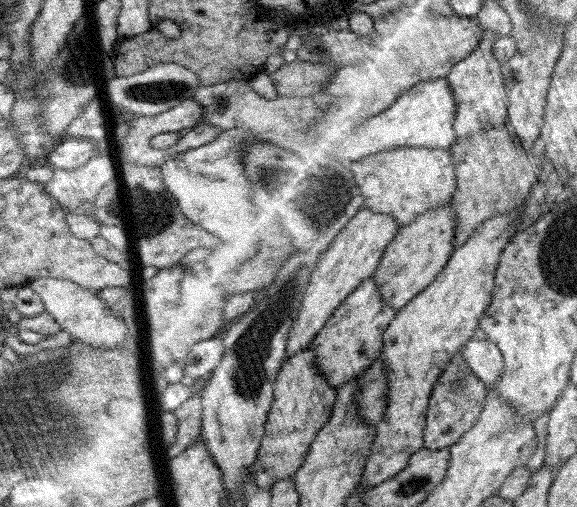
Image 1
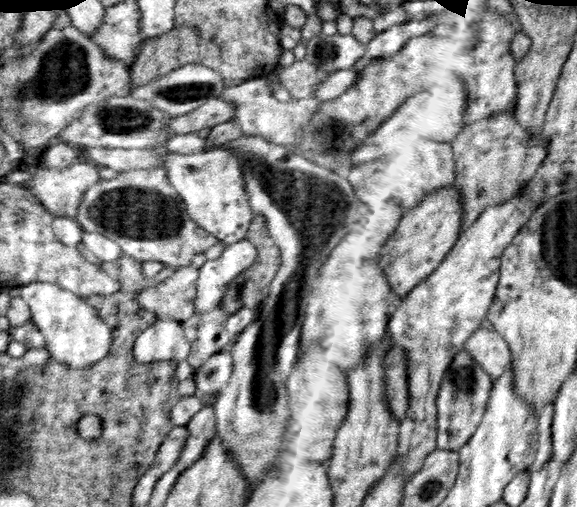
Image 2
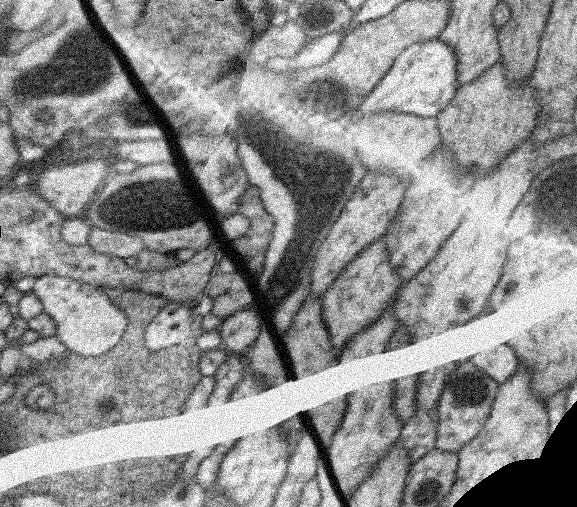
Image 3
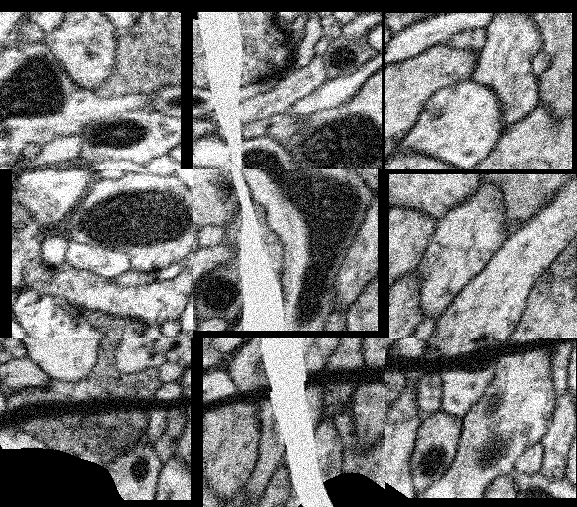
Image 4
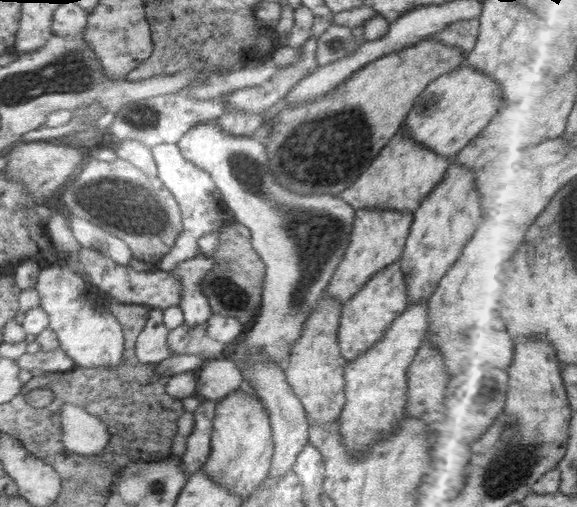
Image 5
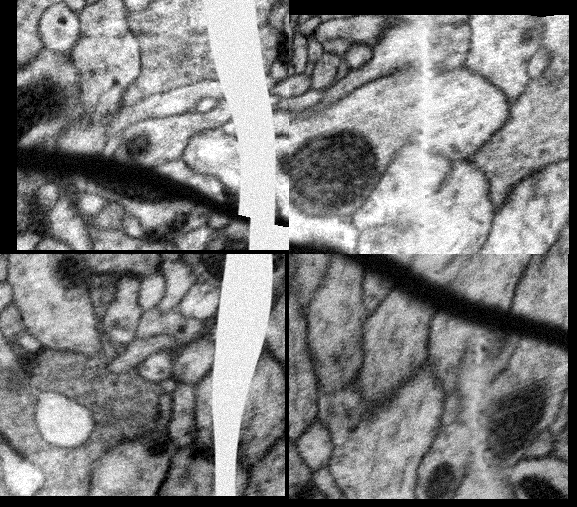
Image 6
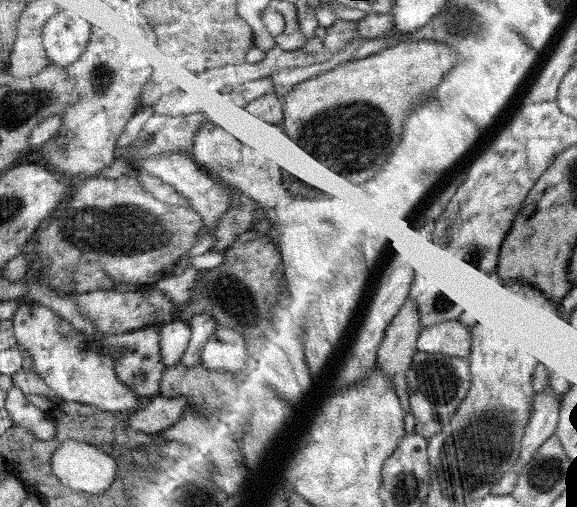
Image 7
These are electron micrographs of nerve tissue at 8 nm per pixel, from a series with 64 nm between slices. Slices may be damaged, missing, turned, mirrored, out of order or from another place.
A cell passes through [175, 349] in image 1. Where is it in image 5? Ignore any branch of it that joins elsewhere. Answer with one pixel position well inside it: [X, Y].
[183, 341]

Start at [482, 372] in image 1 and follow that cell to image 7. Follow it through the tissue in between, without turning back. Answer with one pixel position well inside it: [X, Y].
[454, 339]

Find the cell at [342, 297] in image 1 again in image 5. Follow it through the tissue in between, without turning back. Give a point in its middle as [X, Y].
[379, 241]

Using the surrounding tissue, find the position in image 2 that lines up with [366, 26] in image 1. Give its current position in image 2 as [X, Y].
[368, 29]

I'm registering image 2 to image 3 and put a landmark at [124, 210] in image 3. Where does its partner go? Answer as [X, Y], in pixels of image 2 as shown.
[107, 214]

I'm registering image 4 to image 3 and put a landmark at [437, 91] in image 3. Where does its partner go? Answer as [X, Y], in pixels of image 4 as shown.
[471, 143]

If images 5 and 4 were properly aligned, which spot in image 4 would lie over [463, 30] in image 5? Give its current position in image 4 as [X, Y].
[468, 36]

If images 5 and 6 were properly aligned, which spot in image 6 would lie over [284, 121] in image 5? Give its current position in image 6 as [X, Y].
[292, 141]

